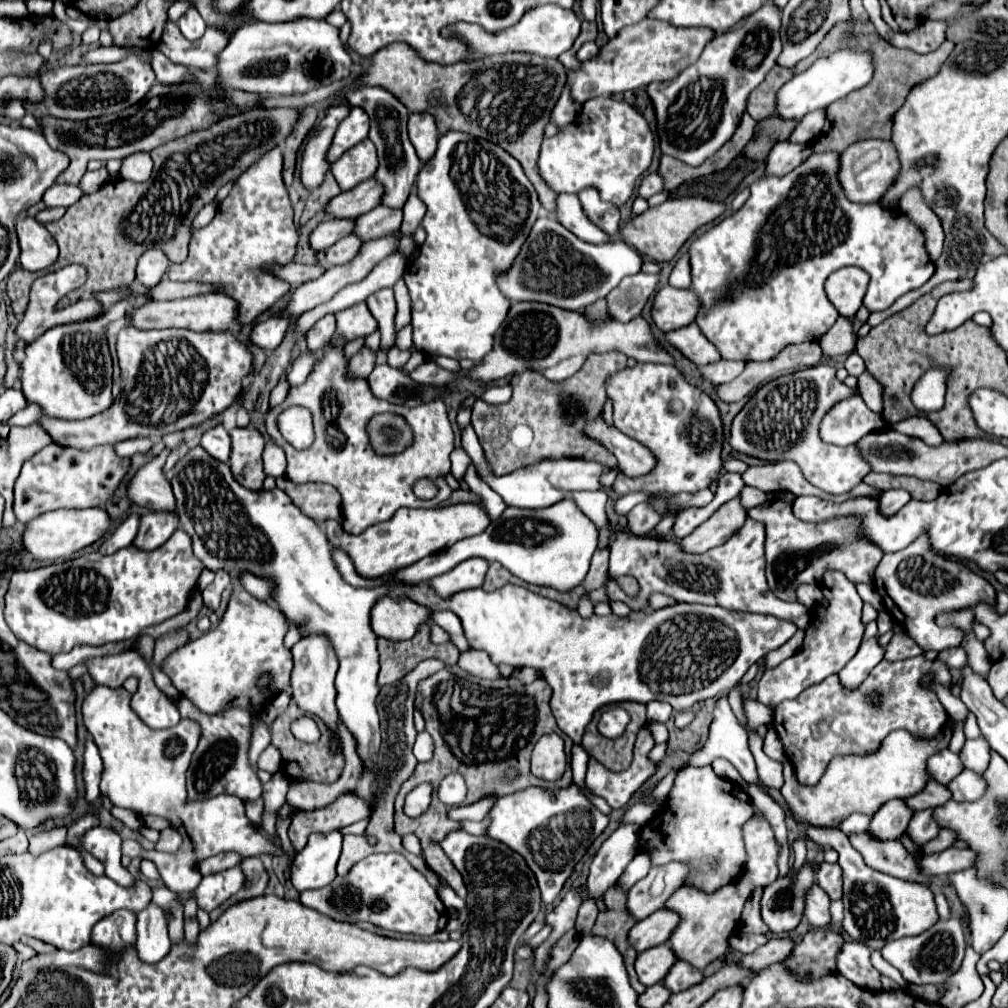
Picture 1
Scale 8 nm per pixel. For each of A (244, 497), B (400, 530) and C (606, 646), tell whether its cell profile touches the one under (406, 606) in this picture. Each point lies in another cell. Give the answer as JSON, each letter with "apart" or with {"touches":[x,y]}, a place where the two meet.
{"A":{"touches":[370,616]},"B":"apart","C":{"touches":[413,600]}}

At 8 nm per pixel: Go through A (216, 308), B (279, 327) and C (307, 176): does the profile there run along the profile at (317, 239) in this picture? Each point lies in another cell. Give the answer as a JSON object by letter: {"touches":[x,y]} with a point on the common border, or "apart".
{"A":"apart","B":"apart","C":"apart"}

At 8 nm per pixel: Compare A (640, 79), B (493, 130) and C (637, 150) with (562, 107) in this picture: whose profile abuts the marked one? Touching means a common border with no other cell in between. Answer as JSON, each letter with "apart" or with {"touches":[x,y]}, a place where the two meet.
{"A":{"touches":[571,96]},"B":{"touches":[555,103]},"C":{"touches":[574,117]}}

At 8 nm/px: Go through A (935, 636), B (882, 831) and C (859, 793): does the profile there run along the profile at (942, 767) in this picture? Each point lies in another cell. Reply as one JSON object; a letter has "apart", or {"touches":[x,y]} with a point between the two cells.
{"A":"apart","B":"apart","C":{"touches":[927,761]}}

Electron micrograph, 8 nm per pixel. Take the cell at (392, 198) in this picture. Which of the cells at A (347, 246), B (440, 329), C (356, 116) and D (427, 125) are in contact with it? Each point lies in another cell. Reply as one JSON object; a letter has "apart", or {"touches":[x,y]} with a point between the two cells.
{"A":"apart","B":{"touches":[416,178]},"C":{"touches":[367,114]},"D":{"touches":[411,141]}}

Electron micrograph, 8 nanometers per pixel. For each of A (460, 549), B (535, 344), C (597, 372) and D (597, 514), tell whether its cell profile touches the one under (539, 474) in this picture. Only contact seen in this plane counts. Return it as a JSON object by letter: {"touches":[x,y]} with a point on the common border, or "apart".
{"A":{"touches":[538,508]},"B":"apart","C":{"touches":[530,464]},"D":{"touches":[583,490]}}

